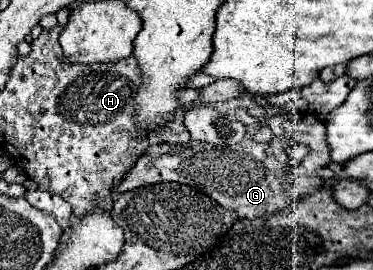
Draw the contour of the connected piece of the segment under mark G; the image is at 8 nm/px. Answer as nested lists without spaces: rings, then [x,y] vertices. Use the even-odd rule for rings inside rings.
[[[246,108],[230,110],[234,118],[246,124],[246,136],[240,144],[220,148],[204,142],[188,142],[182,146],[174,144],[154,144],[150,146],[136,162],[136,166],[126,174],[126,178],[116,186],[118,192],[128,192],[140,186],[158,184],[158,182],[180,182],[188,184],[212,200],[222,204],[228,210],[238,212],[240,218],[258,218],[270,216],[278,210],[290,206],[298,196],[304,196],[312,190],[318,190],[324,180],[316,178],[316,170],[324,168],[330,162],[330,148],[326,142],[326,126],[320,120],[288,120],[284,116],[266,118],[266,124],[272,128],[272,142],[258,144],[252,140],[252,134],[258,130],[258,120],[252,118]],[[296,144],[306,144],[310,152],[304,156],[300,164],[300,176],[288,176],[284,170],[288,168],[288,148]]]

